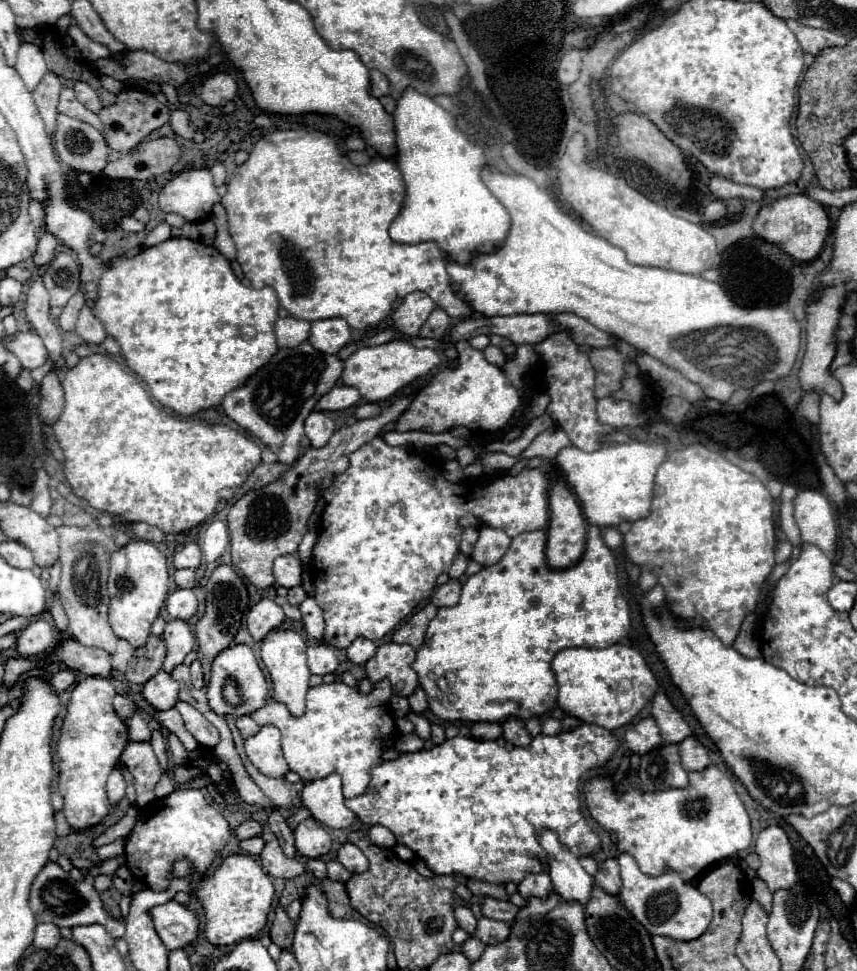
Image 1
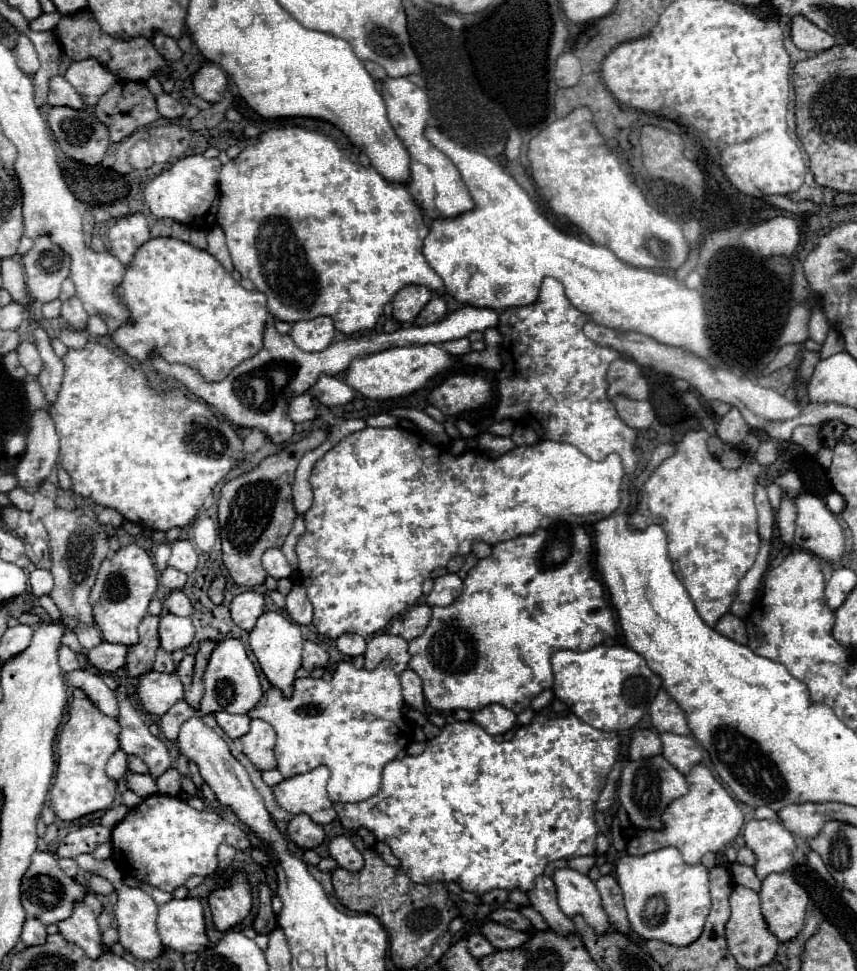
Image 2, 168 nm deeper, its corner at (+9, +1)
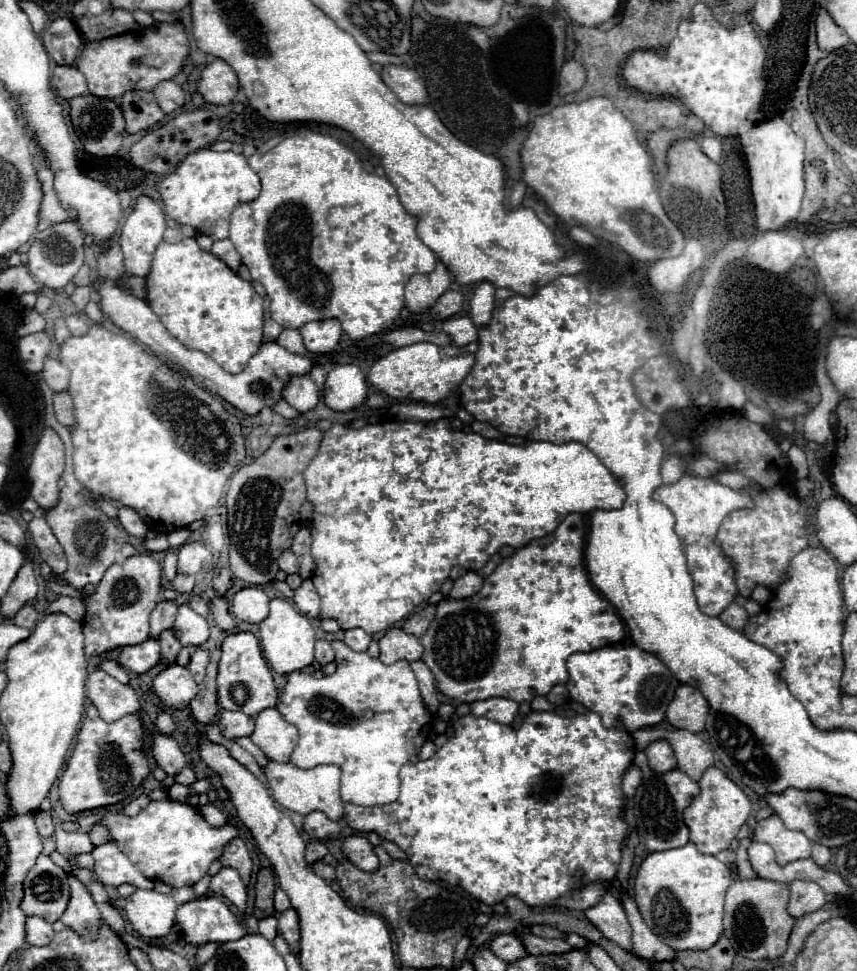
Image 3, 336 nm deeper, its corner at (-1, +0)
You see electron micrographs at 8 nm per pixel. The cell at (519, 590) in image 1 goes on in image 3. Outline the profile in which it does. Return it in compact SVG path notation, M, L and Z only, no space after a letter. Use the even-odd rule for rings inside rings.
M568 514L552 536L534 540L506 558L486 580L478 594L466 600L444 598L436 606L436 618L420 638L424 646L422 660L436 676L436 688L458 702L486 700L492 696L512 698L516 702L546 696L552 686L568 682L566 660L576 652L592 652L616 644L624 638L624 624L616 608L590 584L584 568L584 516Z

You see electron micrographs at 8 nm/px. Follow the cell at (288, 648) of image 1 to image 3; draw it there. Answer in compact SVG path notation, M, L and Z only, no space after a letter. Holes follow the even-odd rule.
M288 598L270 600L270 614L266 620L260 622L260 638L264 654L278 674L290 674L294 670L310 666L314 660L314 642L316 642L314 626L302 612L296 610L292 600Z

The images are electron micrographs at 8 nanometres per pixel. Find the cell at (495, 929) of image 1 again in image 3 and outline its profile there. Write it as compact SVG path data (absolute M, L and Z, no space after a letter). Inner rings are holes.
M524 934L522 942L528 950L528 954L564 954L572 952L574 948L566 940L546 940L534 934Z

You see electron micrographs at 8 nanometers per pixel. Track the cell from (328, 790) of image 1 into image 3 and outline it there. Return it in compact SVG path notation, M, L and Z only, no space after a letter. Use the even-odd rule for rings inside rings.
M268 760L268 764L262 768L264 776L268 778L268 784L272 788L272 794L278 804L282 804L286 810L298 812L302 816L320 810L330 820L340 820L344 814L344 804L340 800L340 768L332 764L322 764L310 770L296 768L292 762L274 762Z

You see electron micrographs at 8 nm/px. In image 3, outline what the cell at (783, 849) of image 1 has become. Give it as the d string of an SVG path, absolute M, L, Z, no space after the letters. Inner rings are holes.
M776 814L760 820L756 824L754 834L756 834L758 842L770 844L774 848L776 860L780 864L810 858L812 842L808 840L808 836L804 836L804 832L796 832L796 830L786 828Z

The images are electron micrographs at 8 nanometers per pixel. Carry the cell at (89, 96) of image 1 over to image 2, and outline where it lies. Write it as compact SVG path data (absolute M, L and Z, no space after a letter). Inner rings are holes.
M94 59L72 63L64 77L86 105L96 105L98 99L116 83L116 77Z

